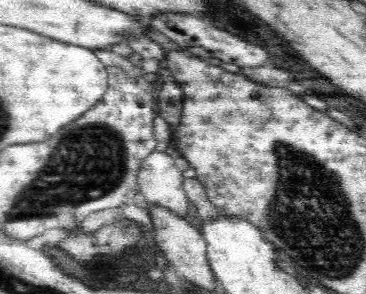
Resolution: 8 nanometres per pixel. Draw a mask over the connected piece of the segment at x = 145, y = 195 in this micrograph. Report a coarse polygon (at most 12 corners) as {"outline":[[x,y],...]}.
{"outline":[[155,150],[142,161],[138,200],[185,217],[189,199],[174,158]]}

